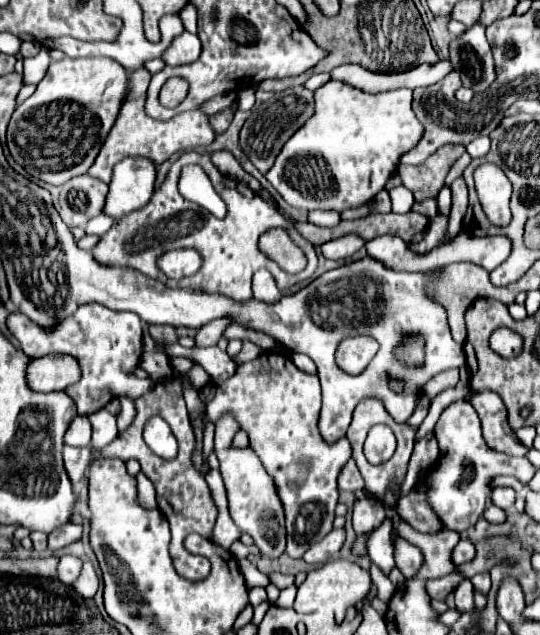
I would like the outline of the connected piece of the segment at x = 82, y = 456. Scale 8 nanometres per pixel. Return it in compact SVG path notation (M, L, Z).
M64 446L64 466L66 472L72 480L72 484L76 484L78 480L84 478L84 472L90 464L90 448L72 448L72 446Z

